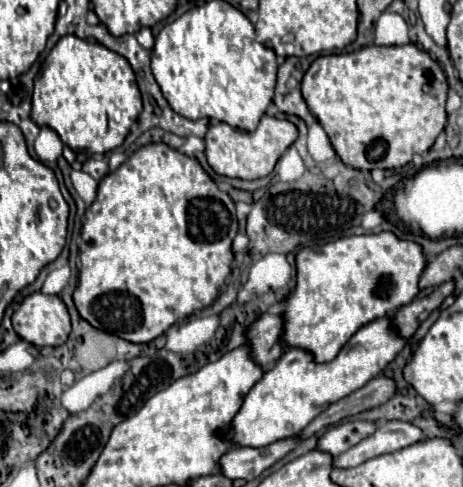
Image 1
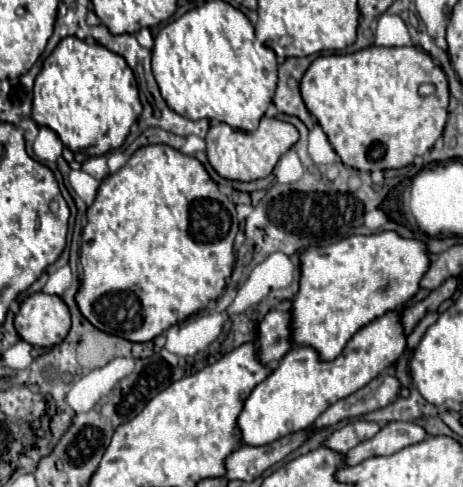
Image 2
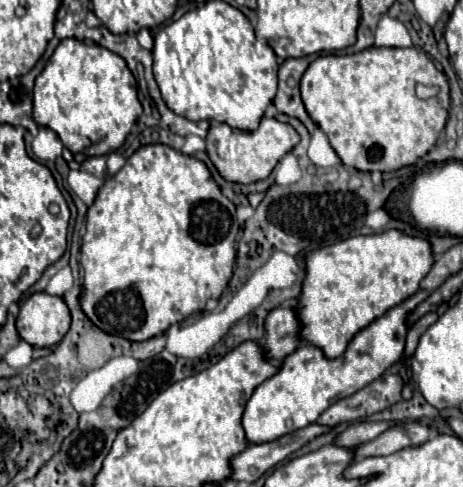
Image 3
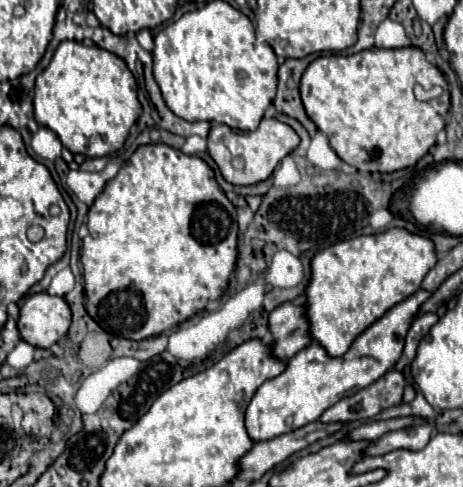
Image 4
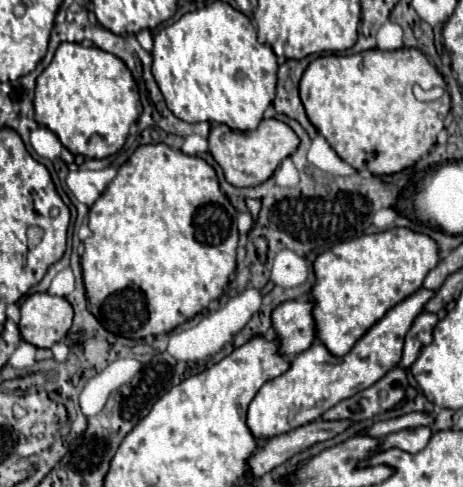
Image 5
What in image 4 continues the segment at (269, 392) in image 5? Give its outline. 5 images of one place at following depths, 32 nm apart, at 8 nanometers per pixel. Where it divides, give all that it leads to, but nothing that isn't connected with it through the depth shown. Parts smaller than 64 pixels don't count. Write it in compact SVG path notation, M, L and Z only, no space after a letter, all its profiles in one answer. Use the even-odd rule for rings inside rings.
M418 290L404 302L396 304L390 308L382 318L378 318L372 326L368 326L348 348L348 352L340 358L332 358L320 348L316 342L310 342L306 348L296 352L288 362L282 374L276 378L266 380L256 394L252 396L246 416L244 416L244 426L254 442L264 442L272 440L276 436L282 436L286 432L298 430L322 416L324 410L334 406L340 398L352 396L358 390L370 386L376 382L380 376L384 376L402 356L402 344L404 336L412 324L412 318L416 316L416 308L424 300L428 300L430 292L428 290Z

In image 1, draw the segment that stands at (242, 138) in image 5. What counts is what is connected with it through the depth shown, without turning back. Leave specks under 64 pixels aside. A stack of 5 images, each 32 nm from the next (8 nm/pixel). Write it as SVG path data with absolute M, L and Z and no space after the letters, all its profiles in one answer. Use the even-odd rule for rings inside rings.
M264 116L254 132L232 128L226 122L214 122L204 136L206 158L208 158L208 164L214 168L214 172L222 176L256 180L256 178L268 176L274 170L278 158L286 152L288 146L294 144L296 138L298 138L298 128L292 122L278 120L274 116Z

